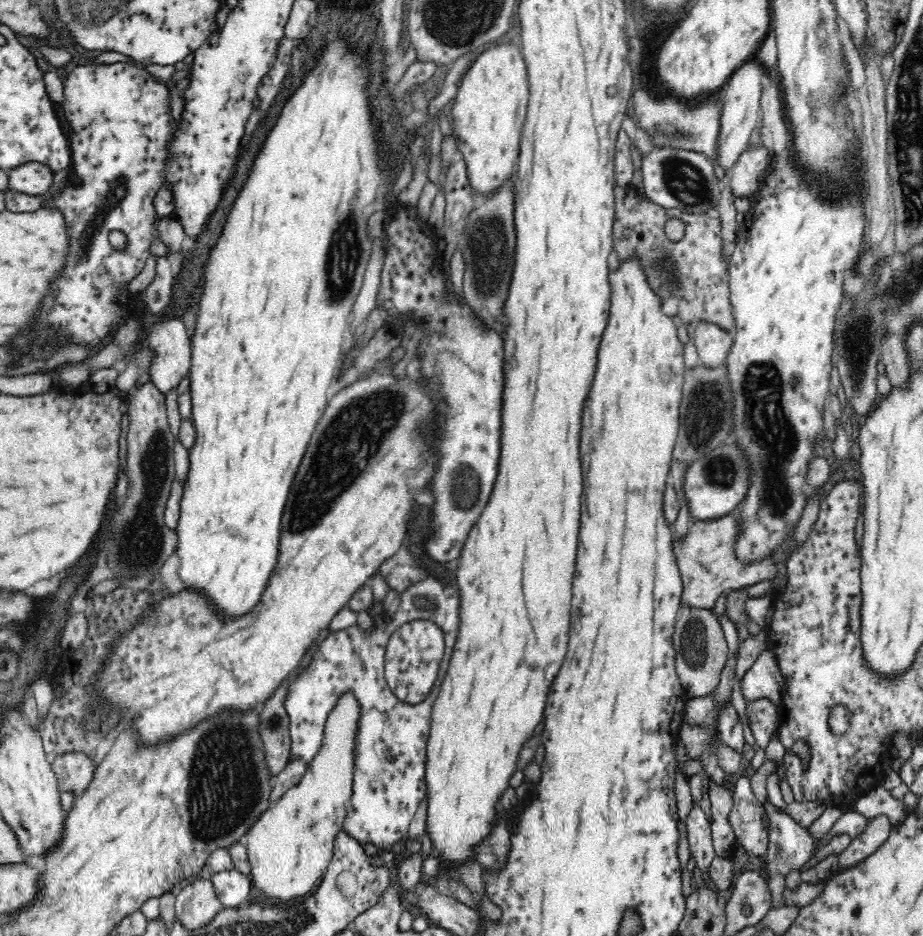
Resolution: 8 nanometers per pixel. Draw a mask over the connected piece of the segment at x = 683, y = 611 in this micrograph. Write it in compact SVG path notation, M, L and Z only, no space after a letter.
M683 604L677 614L673 642L676 650L676 671L689 697L710 695L719 686L721 673L730 658L722 626L713 609Z

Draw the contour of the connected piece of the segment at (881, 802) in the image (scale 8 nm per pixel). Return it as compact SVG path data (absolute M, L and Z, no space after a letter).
M883 787L864 792L855 800L855 806L848 808L867 819L886 815L894 825L900 823L906 814L907 807L902 800L893 798L888 790Z

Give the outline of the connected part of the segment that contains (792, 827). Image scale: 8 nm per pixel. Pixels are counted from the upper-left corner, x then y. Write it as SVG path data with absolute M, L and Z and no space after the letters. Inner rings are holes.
M772 803L765 804L765 812L769 816L770 830L769 843L767 844L767 851L764 855L766 860L766 880L768 886L772 888L773 905L772 909L780 906L780 894L782 888L785 886L785 877L792 871L800 869L816 852L816 848L822 844L823 838L815 838L809 829L802 828L792 817L786 815L784 810L777 810Z

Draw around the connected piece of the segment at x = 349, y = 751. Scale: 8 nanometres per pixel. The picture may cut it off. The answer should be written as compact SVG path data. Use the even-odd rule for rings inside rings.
M344 691L329 712L320 750L310 760L300 783L260 815L244 845L253 886L268 898L288 901L314 890L333 857L336 835L350 812L355 779L355 748L363 709L354 691Z

